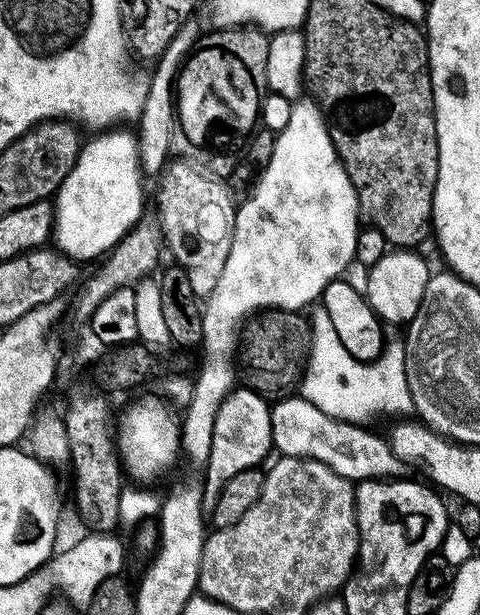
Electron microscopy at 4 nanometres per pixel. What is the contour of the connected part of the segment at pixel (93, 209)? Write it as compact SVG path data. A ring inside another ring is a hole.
M106 130L83 143L68 178L59 186L54 205L53 243L75 262L105 257L144 215L138 137L132 131Z

